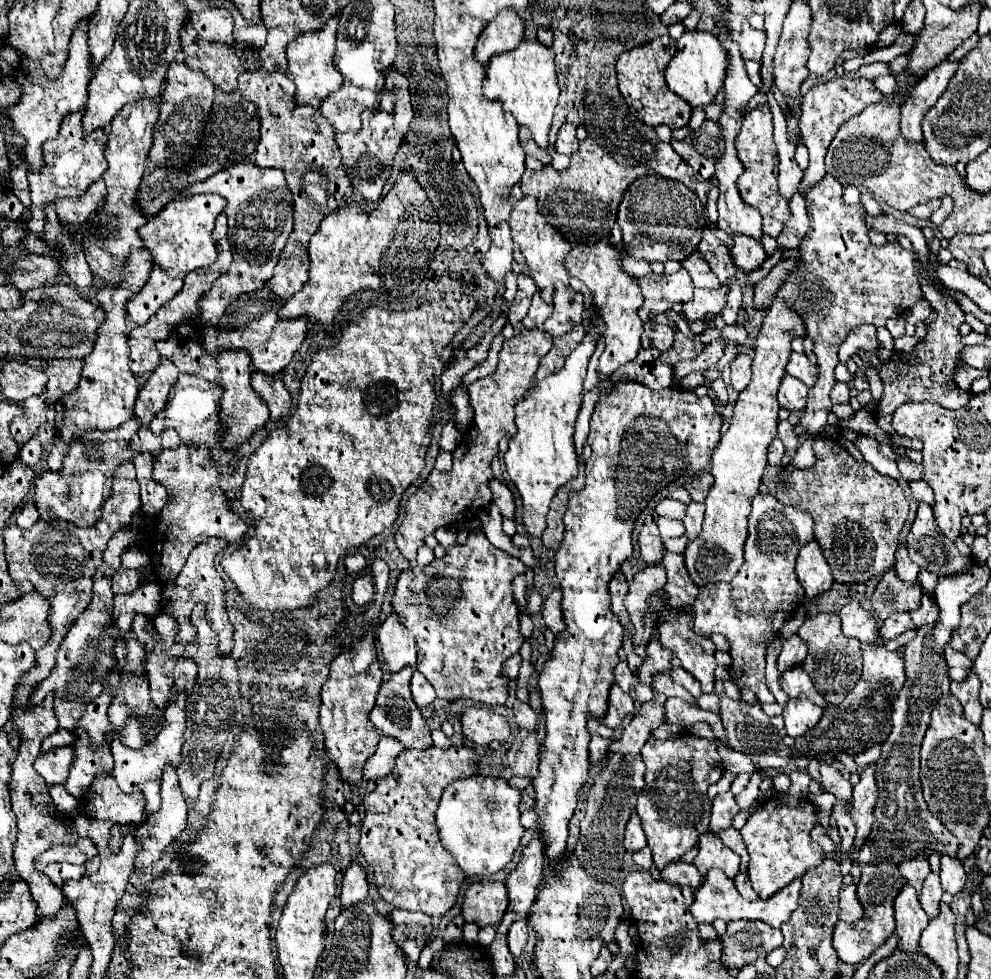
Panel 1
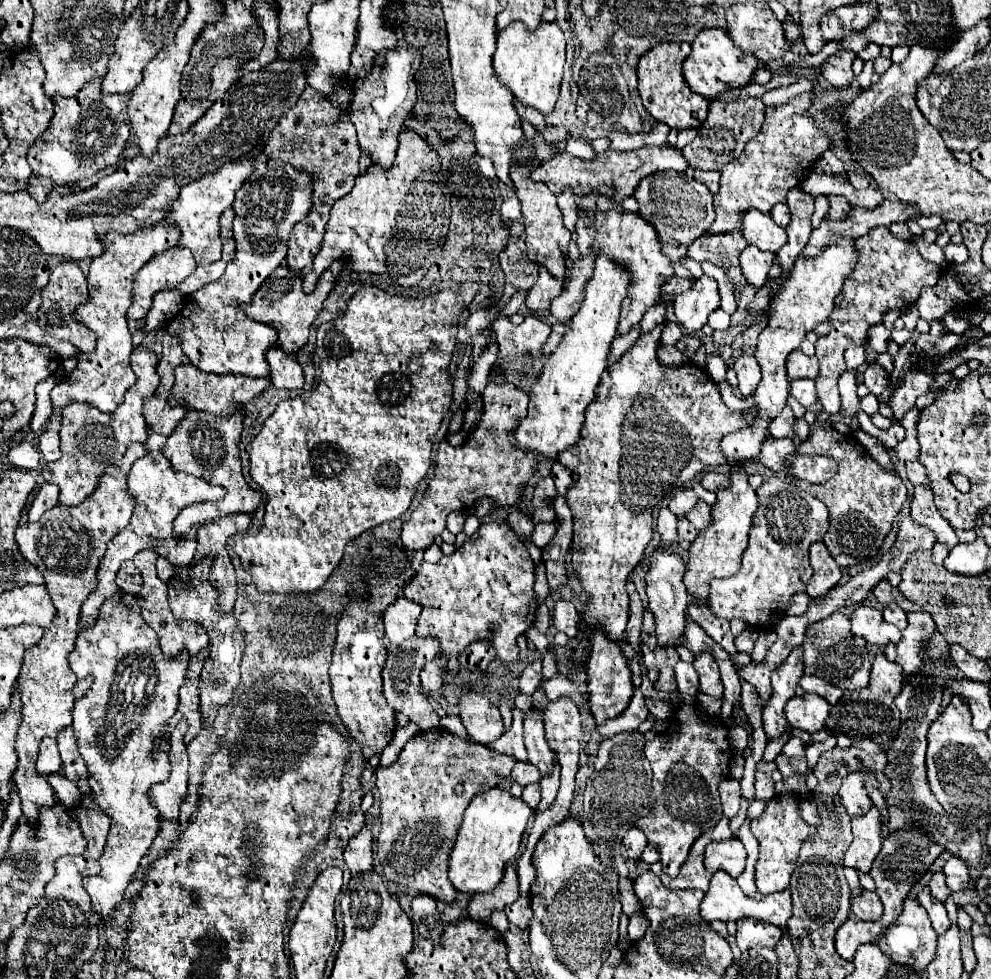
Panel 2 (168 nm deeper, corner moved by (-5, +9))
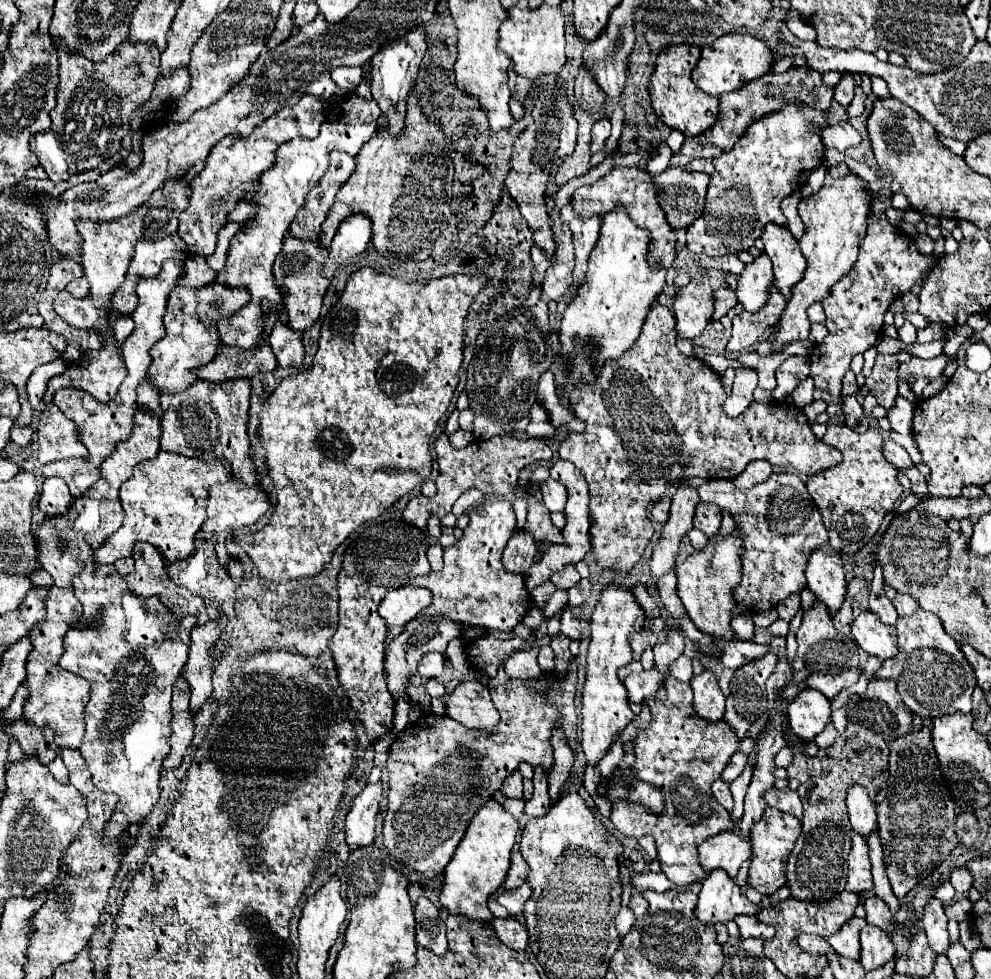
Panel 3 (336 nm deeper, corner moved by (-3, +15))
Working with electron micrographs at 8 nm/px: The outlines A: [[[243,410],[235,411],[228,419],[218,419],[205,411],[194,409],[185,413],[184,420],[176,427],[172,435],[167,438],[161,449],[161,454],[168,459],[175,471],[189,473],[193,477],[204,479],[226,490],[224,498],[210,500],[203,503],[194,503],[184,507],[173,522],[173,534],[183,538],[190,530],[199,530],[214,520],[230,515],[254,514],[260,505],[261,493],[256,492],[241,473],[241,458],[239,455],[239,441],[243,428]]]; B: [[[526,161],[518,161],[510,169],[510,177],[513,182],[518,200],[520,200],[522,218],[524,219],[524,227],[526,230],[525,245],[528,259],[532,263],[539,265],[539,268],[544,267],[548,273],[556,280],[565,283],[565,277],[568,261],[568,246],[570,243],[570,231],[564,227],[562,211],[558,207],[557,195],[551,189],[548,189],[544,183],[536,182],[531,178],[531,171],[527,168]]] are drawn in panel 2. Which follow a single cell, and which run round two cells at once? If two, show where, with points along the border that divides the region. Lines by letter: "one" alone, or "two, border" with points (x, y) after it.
A: one
B: one

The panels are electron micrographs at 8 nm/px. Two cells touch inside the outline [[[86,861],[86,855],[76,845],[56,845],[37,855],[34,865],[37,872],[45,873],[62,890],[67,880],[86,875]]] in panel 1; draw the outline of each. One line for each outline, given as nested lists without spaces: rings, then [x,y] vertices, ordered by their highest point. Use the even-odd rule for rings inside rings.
[[[56,845],[51,847],[34,860],[37,872],[44,873],[44,868],[53,863],[69,863],[70,865],[84,865],[87,857],[76,847],[76,845]]]
[[[53,863],[44,868],[44,873],[55,887],[63,888],[69,879],[81,879],[86,875],[85,865],[70,865],[69,863]]]

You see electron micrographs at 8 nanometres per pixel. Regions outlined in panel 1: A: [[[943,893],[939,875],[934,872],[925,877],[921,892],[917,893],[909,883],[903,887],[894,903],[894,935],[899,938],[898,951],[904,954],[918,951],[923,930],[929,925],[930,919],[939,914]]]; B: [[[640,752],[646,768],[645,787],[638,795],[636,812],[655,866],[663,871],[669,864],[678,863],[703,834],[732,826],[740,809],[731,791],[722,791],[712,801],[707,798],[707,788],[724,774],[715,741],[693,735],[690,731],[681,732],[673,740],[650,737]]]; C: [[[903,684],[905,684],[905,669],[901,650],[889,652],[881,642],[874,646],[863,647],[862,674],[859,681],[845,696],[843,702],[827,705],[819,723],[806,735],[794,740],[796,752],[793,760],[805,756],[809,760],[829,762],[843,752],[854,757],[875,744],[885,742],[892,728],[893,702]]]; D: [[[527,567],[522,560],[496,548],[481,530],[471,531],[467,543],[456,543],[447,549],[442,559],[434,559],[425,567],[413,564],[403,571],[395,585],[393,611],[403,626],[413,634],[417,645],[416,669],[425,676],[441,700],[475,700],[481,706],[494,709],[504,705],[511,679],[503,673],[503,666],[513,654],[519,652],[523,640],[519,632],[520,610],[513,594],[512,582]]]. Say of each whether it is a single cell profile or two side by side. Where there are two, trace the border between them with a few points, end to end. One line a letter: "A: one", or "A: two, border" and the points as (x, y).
A: two, border (918, 893), (919, 906), (929, 919)
B: two, border (712, 801), (708, 827), (710, 831)
C: one
D: one

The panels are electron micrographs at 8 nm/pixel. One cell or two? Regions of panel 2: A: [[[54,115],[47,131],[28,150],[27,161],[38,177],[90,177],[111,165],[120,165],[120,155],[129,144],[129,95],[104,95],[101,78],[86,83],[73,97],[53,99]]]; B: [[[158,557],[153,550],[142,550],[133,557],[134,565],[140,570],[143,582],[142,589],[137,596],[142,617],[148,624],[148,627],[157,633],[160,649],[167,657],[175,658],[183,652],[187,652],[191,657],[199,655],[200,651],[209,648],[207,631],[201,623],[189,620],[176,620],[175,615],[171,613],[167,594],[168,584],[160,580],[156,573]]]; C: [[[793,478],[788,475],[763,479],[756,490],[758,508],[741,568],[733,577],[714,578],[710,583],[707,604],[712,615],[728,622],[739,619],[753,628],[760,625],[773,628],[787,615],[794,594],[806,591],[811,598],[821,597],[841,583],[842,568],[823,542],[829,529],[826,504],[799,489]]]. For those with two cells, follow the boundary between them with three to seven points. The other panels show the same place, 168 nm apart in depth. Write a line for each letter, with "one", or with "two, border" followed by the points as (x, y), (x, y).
A: one
B: one
C: two, border (822, 541), (815, 540), (808, 547), (808, 562), (812, 573), (806, 585), (806, 590)

